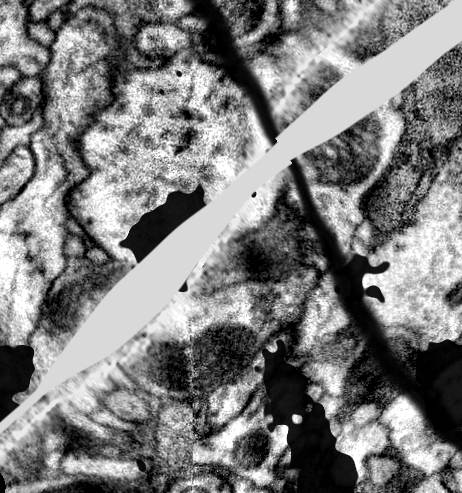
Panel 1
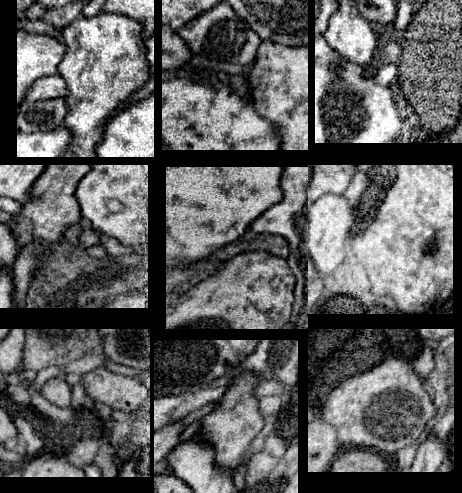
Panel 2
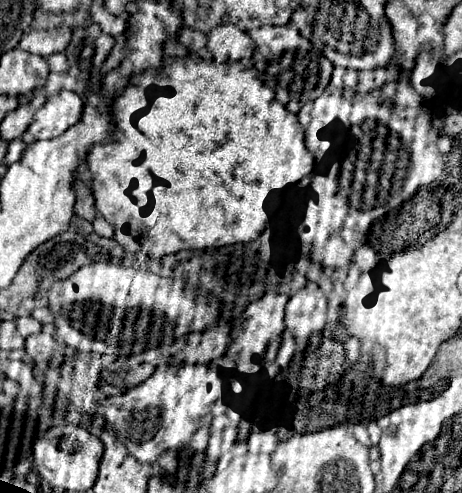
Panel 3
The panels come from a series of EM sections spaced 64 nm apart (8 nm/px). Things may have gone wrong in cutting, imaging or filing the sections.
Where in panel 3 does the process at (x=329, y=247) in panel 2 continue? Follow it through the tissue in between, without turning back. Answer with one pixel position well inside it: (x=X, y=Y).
(x=304, y=314)

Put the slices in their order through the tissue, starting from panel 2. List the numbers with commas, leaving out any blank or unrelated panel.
2, 1, 3

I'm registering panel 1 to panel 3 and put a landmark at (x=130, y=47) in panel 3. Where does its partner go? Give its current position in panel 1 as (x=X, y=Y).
(x=63, y=78)

